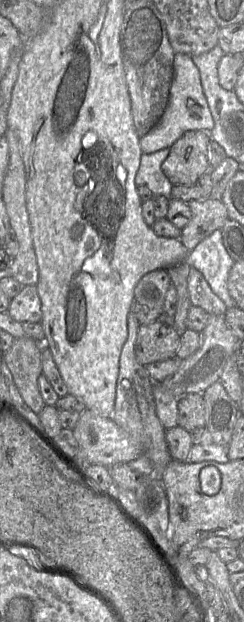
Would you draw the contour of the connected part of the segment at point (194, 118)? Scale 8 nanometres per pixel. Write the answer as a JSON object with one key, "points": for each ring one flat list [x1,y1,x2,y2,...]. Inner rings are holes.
{"points":[[176,53,174,57,174,78,166,110,157,125,140,139,143,154,152,154,170,148,188,131,204,131,210,133,214,128,214,120,204,95,200,72,192,57]]}

